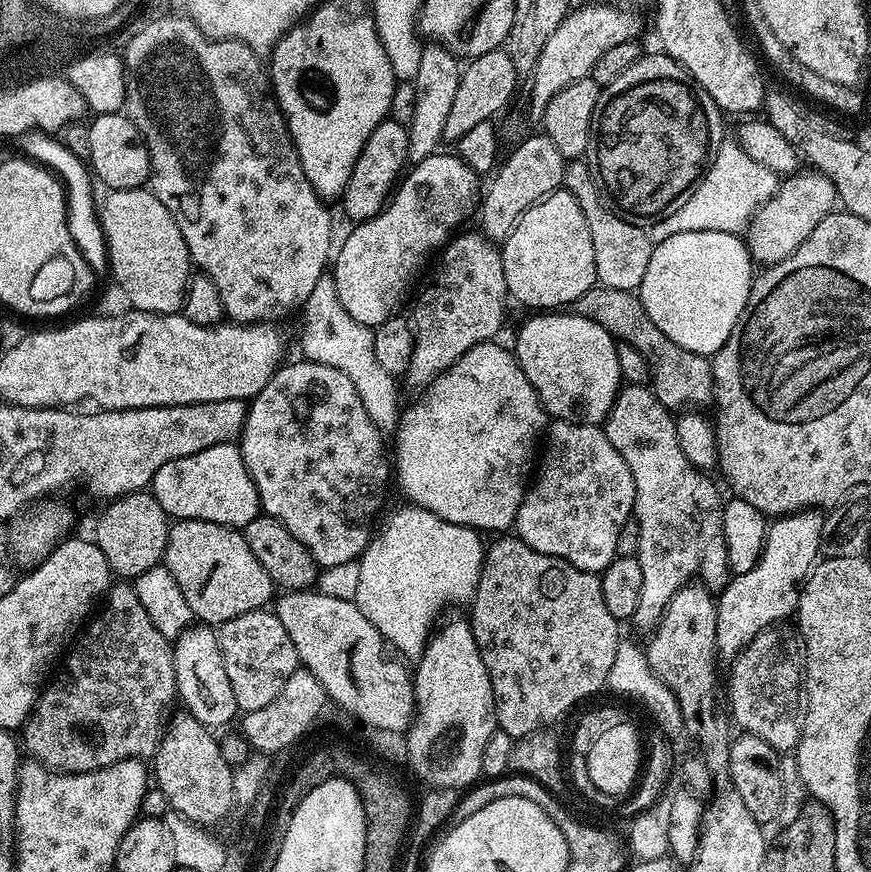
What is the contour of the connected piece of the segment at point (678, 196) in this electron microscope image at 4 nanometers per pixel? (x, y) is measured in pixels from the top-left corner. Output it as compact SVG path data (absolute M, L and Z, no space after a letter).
M656 50L653 56L641 54L634 62L634 66L628 66L626 70L622 70L622 74L618 74L618 78L614 78L614 82L601 87L600 97L590 122L590 142L586 153L586 163L592 169L592 176L596 179L596 184L600 188L600 194L603 196L605 204L624 220L629 220L631 224L641 226L657 224L662 222L662 218L670 218L670 214L674 214L674 210L682 210L682 206L686 206L689 193L707 172L716 152L726 139L723 119L725 120L725 117L722 115L720 107L714 102L714 98L710 98L710 94L700 91L696 87L696 81L693 80L691 74L674 58L664 55L663 51L660 50Z

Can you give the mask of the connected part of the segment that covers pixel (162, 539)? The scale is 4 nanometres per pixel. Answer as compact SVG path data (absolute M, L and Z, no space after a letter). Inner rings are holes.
M151 491L127 492L103 505L104 513L96 524L94 542L106 554L106 562L120 578L135 578L146 570L157 567L164 559L164 547L168 541L170 518L158 506Z

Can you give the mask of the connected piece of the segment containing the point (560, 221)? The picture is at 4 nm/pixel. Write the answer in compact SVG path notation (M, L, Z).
M557 190L547 196L545 200L539 200L534 206L530 206L530 210L526 210L526 214L522 214L522 218L514 226L514 230L502 242L502 266L506 274L506 286L508 287L509 297L513 301L516 300L526 307L532 308L528 310L560 310L565 306L571 306L578 298L582 298L582 294L586 294L586 290L597 287L596 267L594 266L594 242L590 242L590 226L586 226L586 218L582 214L582 206L578 206L578 202L571 194L563 190Z

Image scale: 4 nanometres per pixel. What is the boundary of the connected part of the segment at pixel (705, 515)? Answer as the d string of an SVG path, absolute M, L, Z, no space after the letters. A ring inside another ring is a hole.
M621 387L602 427L606 438L610 438L610 446L622 454L634 478L632 511L640 526L635 557L638 566L642 566L642 594L638 594L634 624L648 634L662 618L672 595L686 582L699 578L709 590L723 589L728 583L726 534L722 526L725 501L720 500L713 477L694 467L690 458L682 454L673 413L651 387Z

